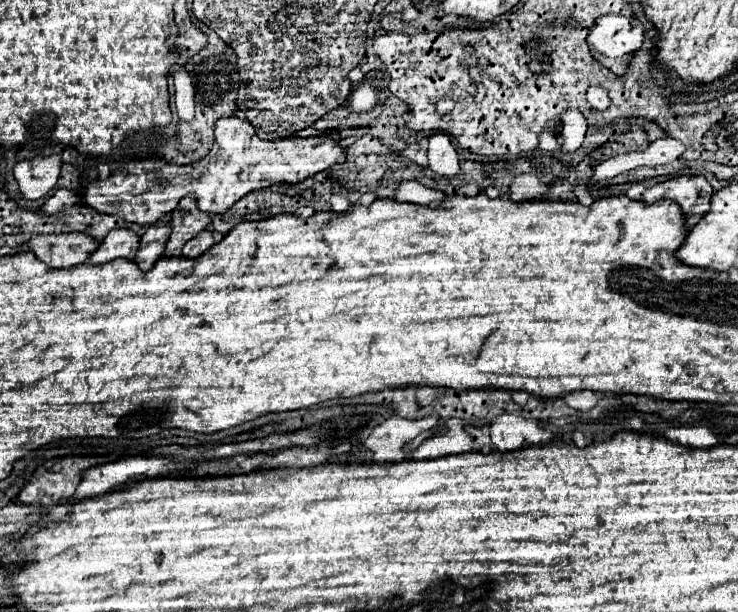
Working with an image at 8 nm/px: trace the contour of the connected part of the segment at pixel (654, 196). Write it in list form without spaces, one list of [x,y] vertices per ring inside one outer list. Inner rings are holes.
[[[678,176],[644,190],[642,200],[646,204],[654,204],[666,198],[674,200],[680,206],[690,230],[694,226],[692,220],[702,218],[710,210],[710,196],[712,186],[704,176]]]

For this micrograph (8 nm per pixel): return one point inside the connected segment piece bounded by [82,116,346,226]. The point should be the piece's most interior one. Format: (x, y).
(239, 162)

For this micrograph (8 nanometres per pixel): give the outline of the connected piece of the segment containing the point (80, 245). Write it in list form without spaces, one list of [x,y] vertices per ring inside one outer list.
[[[42,234],[20,246],[20,250],[34,252],[38,260],[50,268],[70,268],[86,262],[98,248],[98,242],[88,234]]]

